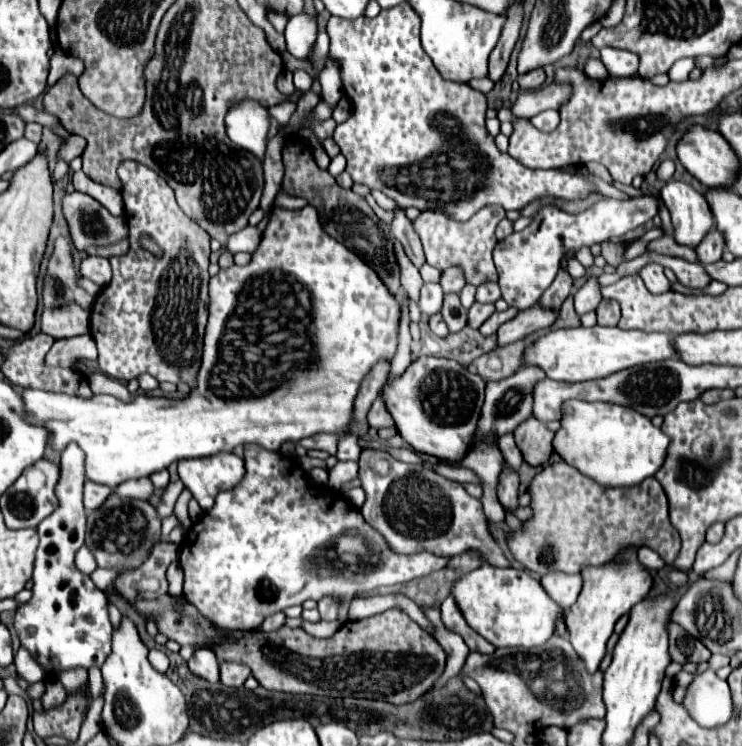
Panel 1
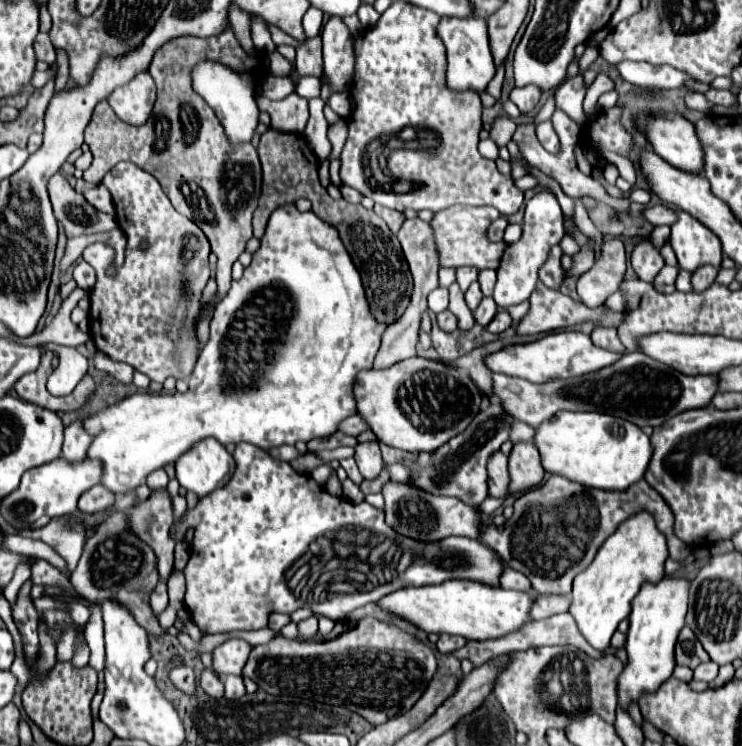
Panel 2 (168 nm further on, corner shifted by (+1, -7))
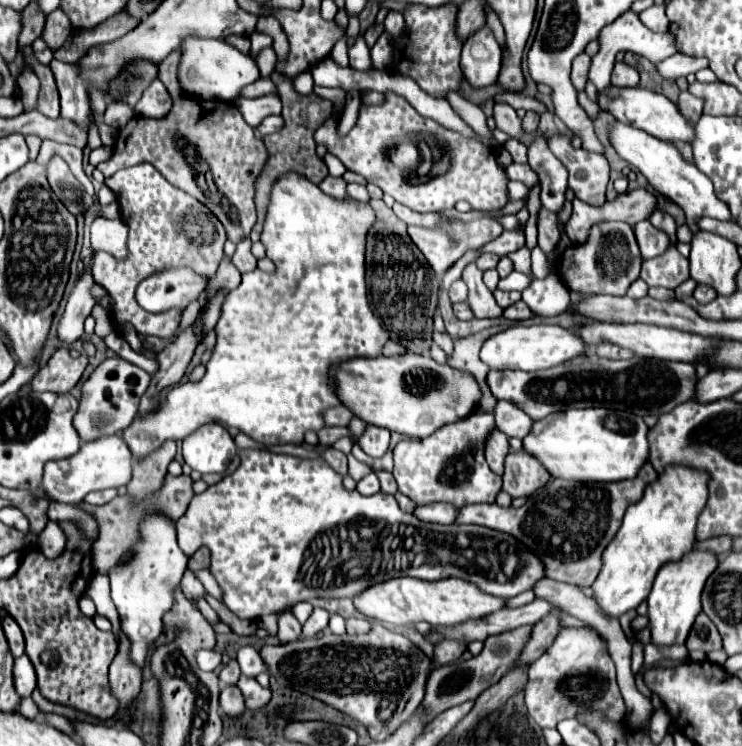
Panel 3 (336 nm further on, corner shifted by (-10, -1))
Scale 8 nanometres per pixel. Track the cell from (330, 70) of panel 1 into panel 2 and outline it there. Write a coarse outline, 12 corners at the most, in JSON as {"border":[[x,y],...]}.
{"border":[[342,18],[322,28],[324,74],[334,92],[350,88],[352,34]]}

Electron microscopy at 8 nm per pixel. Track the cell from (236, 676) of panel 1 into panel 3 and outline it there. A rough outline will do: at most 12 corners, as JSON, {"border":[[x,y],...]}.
{"border":[[241,674],[237,686],[251,710],[263,708],[271,690]]}

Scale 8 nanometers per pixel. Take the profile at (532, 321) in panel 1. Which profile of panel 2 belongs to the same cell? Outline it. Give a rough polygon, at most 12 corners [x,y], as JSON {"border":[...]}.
{"border":[[542,282],[518,334],[572,328],[582,322],[618,328],[622,312],[588,308]]}

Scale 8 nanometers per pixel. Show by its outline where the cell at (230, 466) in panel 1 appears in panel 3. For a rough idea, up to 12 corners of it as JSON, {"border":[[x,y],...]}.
{"border":[[219,424],[183,440],[185,462],[223,474],[237,446]]}

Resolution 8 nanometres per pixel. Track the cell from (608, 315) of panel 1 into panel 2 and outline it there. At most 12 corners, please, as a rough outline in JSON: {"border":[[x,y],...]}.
{"border":[[596,326],[590,334],[592,342],[618,354],[626,348],[616,336],[616,328]]}

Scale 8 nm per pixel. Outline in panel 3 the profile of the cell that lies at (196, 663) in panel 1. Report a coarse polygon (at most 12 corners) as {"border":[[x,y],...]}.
{"border":[[237,686],[221,690],[221,708],[229,716],[245,710],[243,694]]}

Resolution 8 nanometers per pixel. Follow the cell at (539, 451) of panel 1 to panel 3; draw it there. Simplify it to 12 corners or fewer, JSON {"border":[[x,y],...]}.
{"border":[[525,450],[505,460],[503,490],[531,496],[551,480]]}

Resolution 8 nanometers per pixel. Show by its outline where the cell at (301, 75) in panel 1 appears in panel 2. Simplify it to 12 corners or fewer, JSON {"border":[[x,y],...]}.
{"border":[[302,76],[296,94],[310,100],[320,96],[318,76]]}

